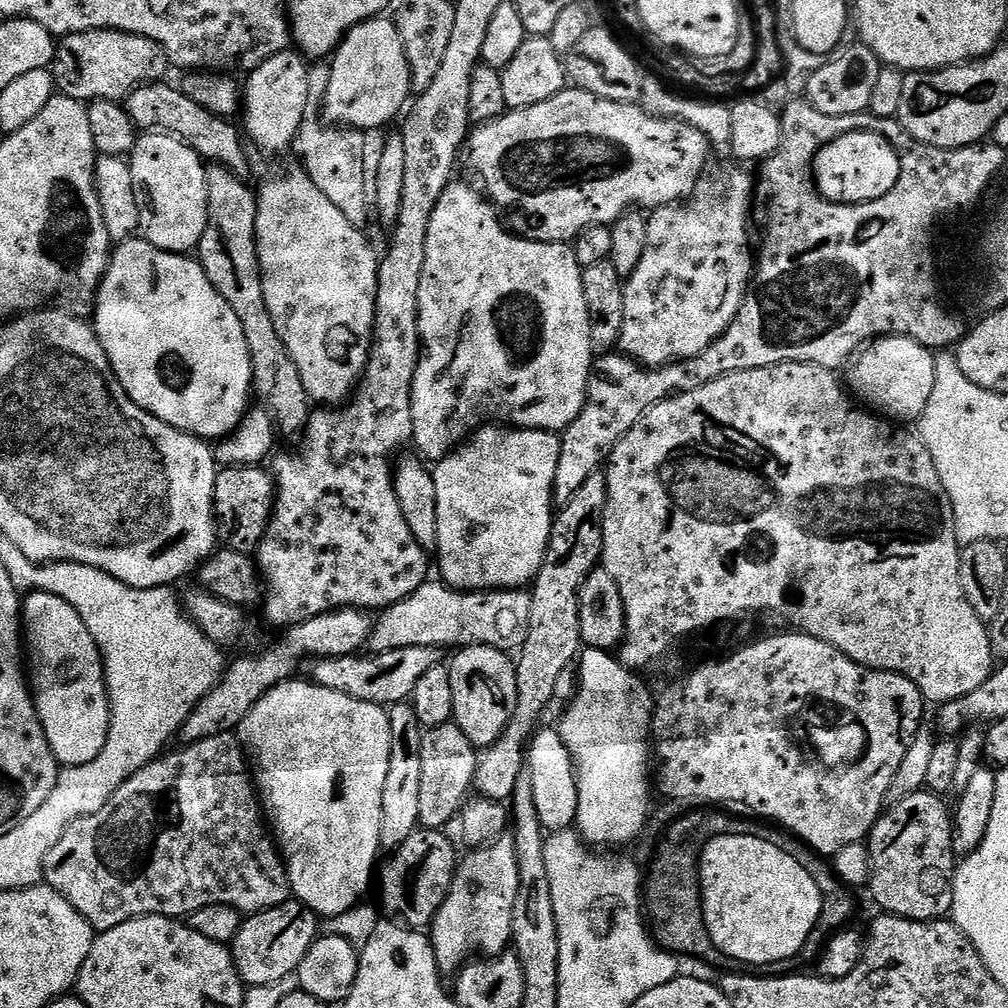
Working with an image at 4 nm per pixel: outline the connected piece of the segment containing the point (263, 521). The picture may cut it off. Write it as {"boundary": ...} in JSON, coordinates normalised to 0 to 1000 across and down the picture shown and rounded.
{"boundary":[[[232,460],[222,462],[215,467],[212,482],[212,506],[214,507],[214,531],[217,539],[224,544],[231,544],[233,548],[249,549],[257,544],[262,535],[262,527],[270,513],[270,501],[274,498],[274,477],[265,463],[248,460]]]}

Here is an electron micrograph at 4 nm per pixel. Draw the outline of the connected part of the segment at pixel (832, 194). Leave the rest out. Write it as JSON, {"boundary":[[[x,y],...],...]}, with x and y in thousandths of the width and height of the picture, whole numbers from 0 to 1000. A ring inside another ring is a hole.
{"boundary":[[[844,131],[827,137],[810,152],[808,178],[810,189],[828,202],[858,202],[887,188],[893,176],[893,153],[880,135],[869,131]]]}

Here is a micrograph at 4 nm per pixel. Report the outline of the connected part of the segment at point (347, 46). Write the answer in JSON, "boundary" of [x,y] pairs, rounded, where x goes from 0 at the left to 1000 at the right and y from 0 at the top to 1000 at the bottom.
{"boundary":[[[385,18],[361,20],[351,26],[328,57],[327,81],[319,112],[322,120],[358,129],[380,128],[402,110],[410,94],[407,62],[392,23],[381,19]]]}

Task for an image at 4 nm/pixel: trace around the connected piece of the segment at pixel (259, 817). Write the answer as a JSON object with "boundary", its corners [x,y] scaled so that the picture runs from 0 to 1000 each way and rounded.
{"boundary":[[[218,726],[215,730],[209,730],[191,738],[183,738],[176,746],[171,746],[168,750],[160,749],[151,757],[146,758],[137,768],[130,770],[111,789],[107,798],[101,800],[101,804],[97,804],[97,808],[82,810],[81,813],[73,814],[65,823],[65,827],[58,831],[54,843],[46,847],[43,876],[58,887],[64,889],[69,899],[73,899],[77,907],[84,909],[96,926],[109,923],[121,915],[138,909],[187,911],[190,905],[200,903],[201,900],[217,897],[227,897],[239,907],[253,907],[262,904],[263,901],[283,897],[288,892],[290,883],[286,874],[286,862],[282,859],[275,838],[268,832],[268,821],[260,805],[256,783],[252,777],[251,767],[248,765],[247,755],[244,753],[242,739],[239,738],[237,729],[228,726]]]}

